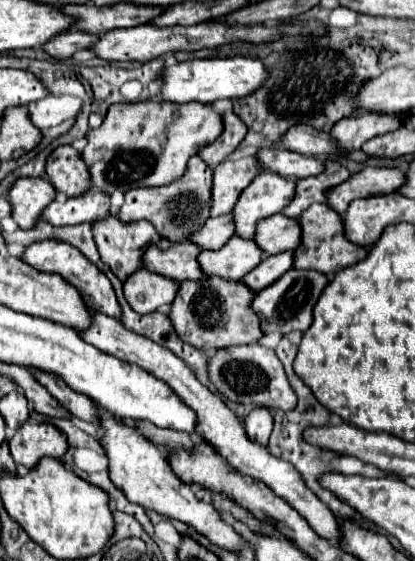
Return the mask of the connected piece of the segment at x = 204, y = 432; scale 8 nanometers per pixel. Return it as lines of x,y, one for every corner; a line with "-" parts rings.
93,313
93,325
85,333
79,333
79,335
85,343
95,345
97,349
101,349
113,357
119,357
127,363
137,363
145,371
153,373
157,379
165,381
177,395
181,395
181,399
189,407
195,409
197,419
199,419
199,425
197,425
199,437
203,437
209,445
213,445
217,449
217,453
221,453
239,473
249,475
257,481
263,481
269,489
273,489
281,499
285,499
293,509
297,509
309,521
309,525
315,529
317,535
321,535
323,539
329,539
329,541
339,541
337,517
331,513
331,509
325,503
319,501
319,497
311,489
307,489
307,485
305,485
305,481
301,481
301,475
297,473
297,469
293,469
293,465
289,465
287,461
273,457
267,447
253,443
245,433
245,425
223,403
223,399
219,399
205,385
201,385
197,381
195,373
181,359
177,359
169,349
163,349
161,345
153,343
151,339
125,329
117,319
107,317
103,313

